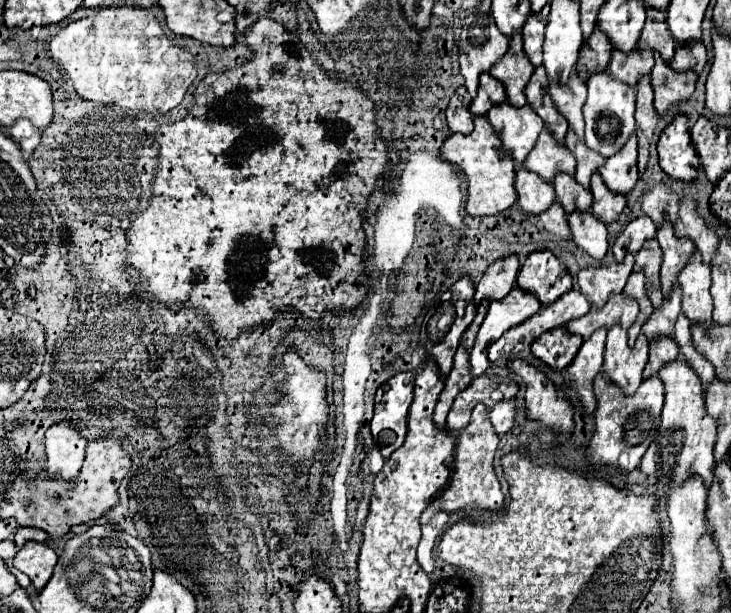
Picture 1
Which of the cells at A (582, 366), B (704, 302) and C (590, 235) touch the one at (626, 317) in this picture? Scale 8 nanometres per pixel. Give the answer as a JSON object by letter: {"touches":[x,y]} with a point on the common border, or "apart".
{"A":{"touches":[595,331]},"B":"apart","C":"apart"}

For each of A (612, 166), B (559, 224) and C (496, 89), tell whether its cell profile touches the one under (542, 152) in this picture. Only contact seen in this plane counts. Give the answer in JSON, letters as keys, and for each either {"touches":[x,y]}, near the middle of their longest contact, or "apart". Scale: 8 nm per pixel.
{"A":"apart","B":"apart","C":"apart"}

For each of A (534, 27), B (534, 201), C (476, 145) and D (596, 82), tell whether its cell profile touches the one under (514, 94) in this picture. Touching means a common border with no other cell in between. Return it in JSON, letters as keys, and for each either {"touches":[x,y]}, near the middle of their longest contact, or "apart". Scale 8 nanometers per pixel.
{"A":{"touches":[524,52]},"B":"apart","C":"apart","D":"apart"}

